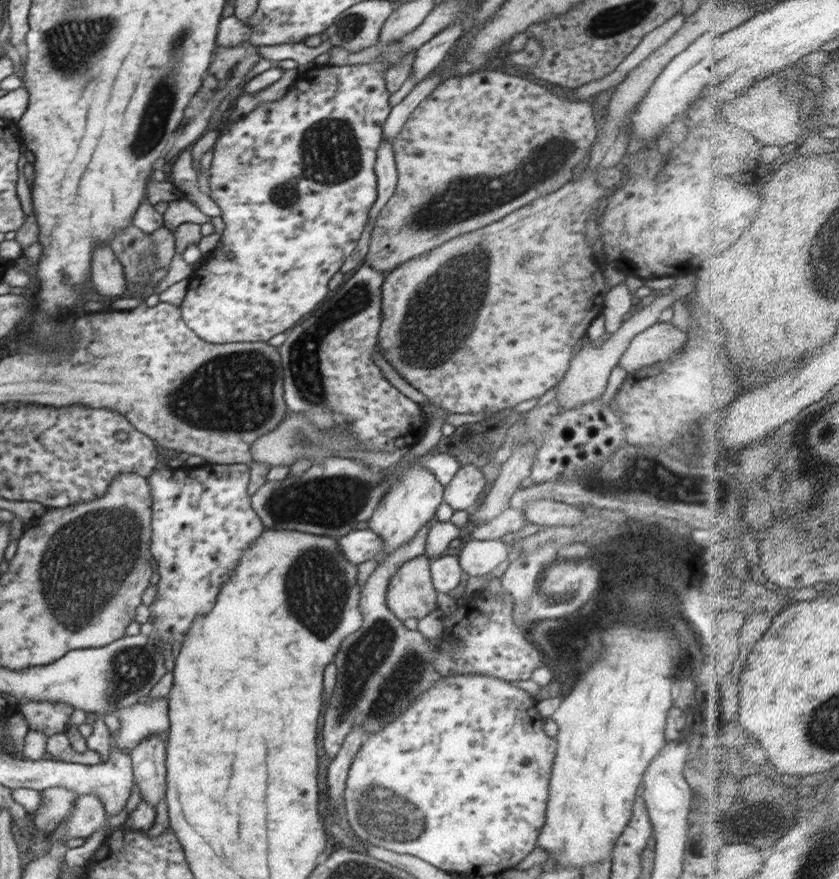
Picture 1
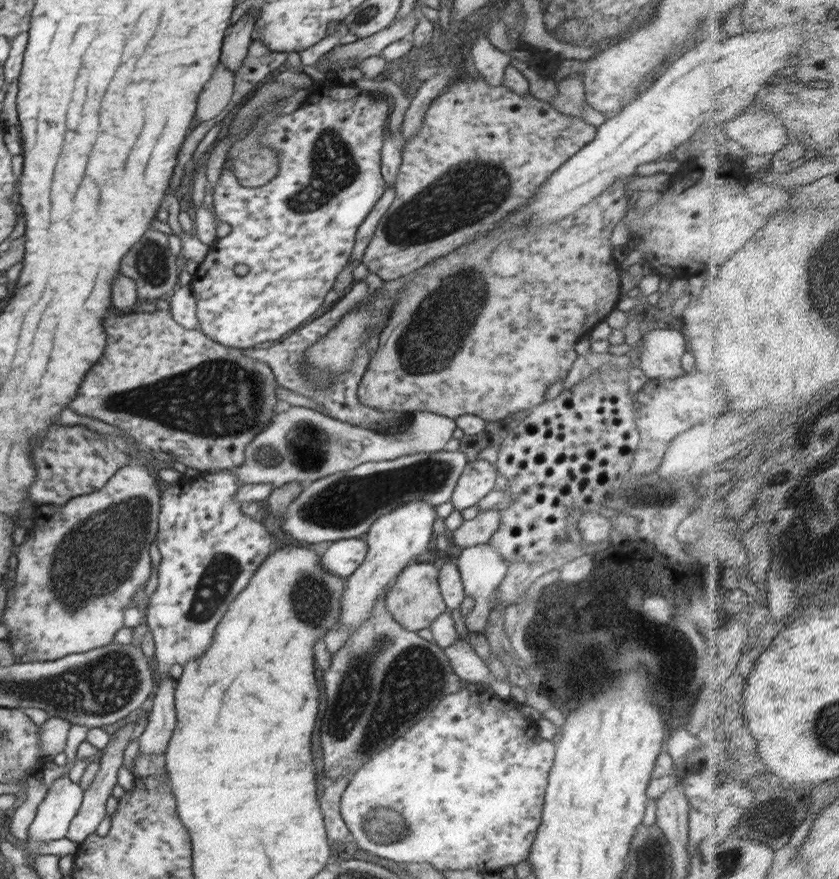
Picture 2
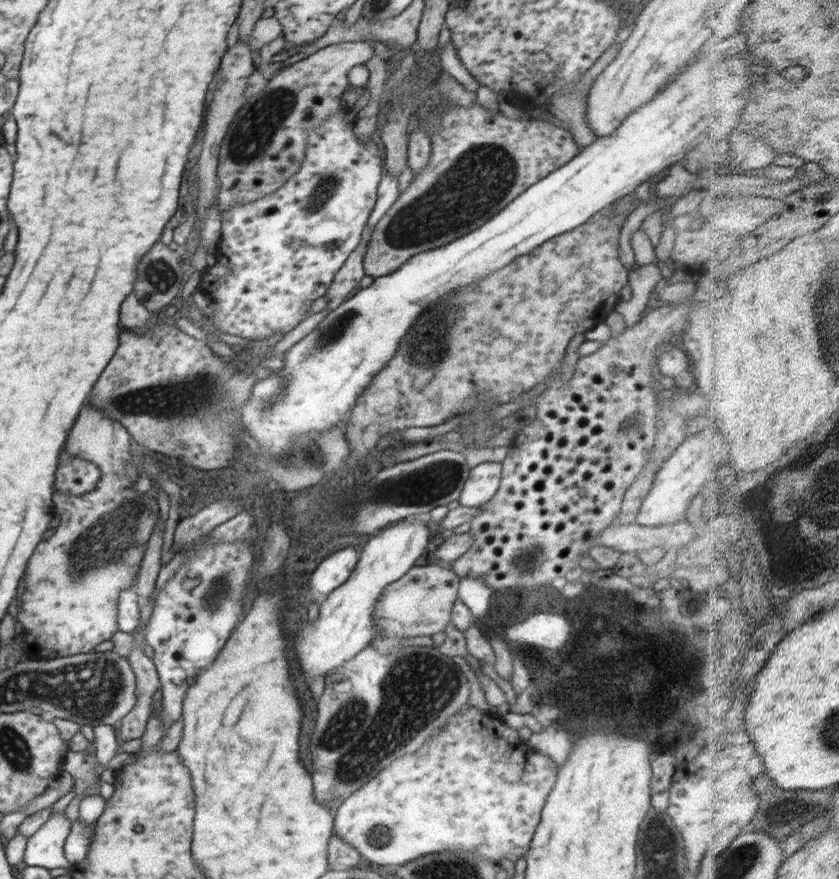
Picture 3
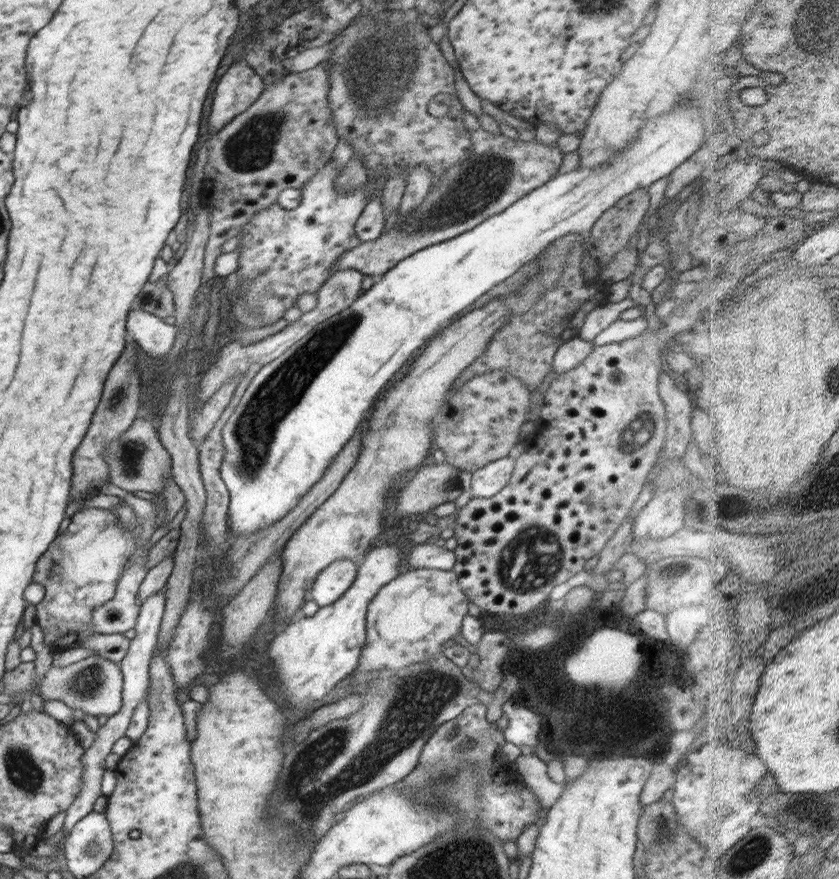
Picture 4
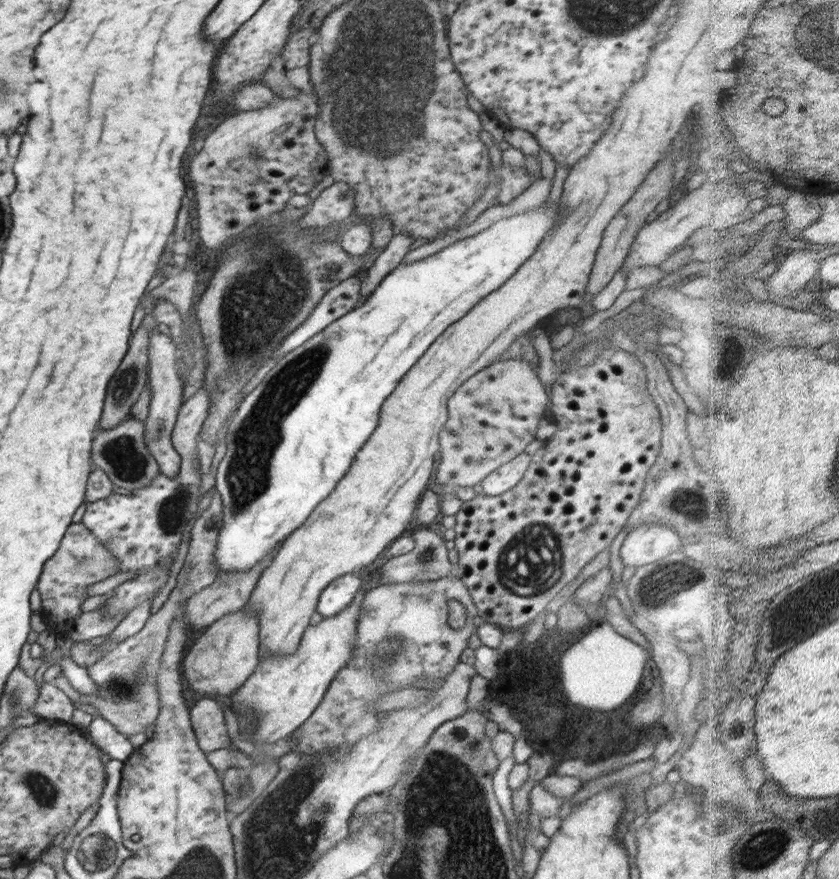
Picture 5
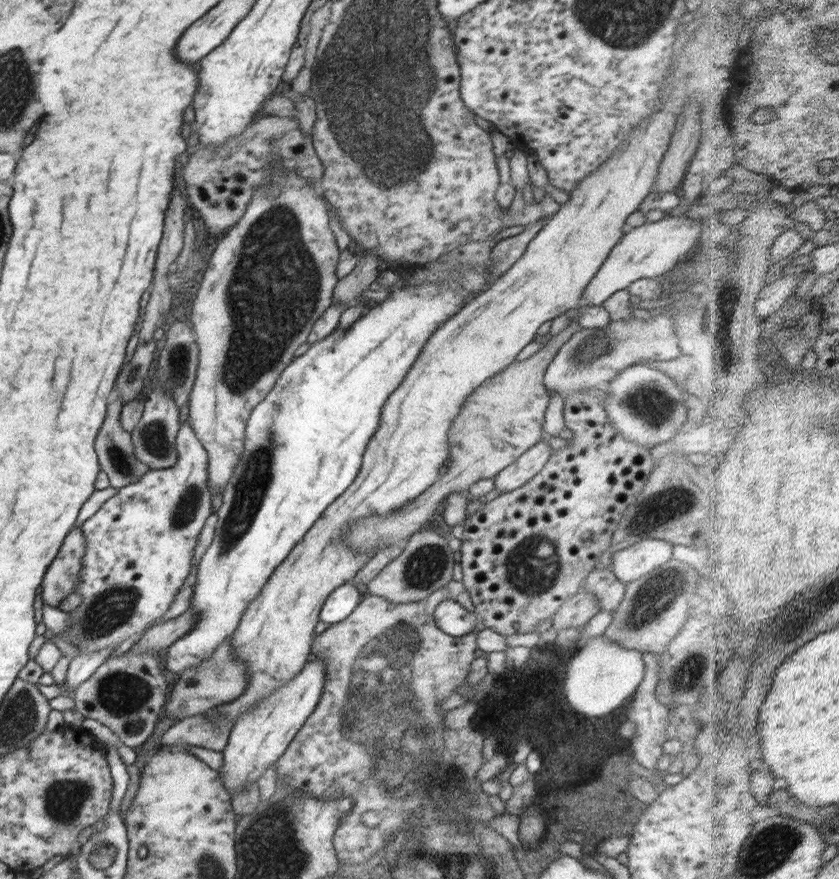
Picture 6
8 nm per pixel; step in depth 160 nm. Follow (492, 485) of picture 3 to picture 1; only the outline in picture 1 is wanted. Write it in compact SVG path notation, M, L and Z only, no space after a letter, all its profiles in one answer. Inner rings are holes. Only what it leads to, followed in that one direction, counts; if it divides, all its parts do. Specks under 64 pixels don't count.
M472 464L462 465L443 490L443 500L454 511L470 511L478 494L484 490L486 480L481 469Z

